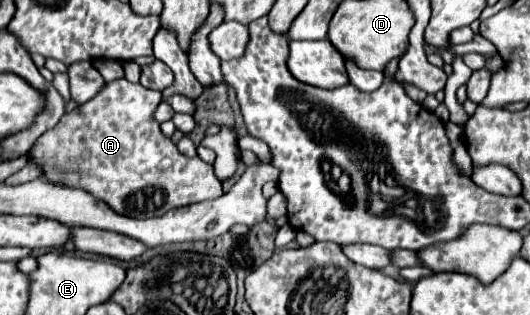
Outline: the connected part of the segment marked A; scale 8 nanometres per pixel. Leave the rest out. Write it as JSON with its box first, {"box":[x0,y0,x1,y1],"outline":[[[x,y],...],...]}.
{"box":[27,77,223,219],"outline":[[[125,77],[109,81],[101,91],[83,105],[77,105],[73,111],[65,113],[61,121],[43,133],[39,141],[27,151],[33,163],[41,165],[43,177],[49,183],[59,183],[65,187],[81,187],[91,193],[95,199],[107,203],[115,213],[135,219],[159,217],[169,209],[217,199],[223,195],[221,181],[217,179],[213,165],[203,163],[199,157],[185,157],[179,153],[177,145],[171,143],[159,129],[159,123],[153,119],[157,105],[161,103],[161,93],[143,87],[141,83],[129,83]]]}

